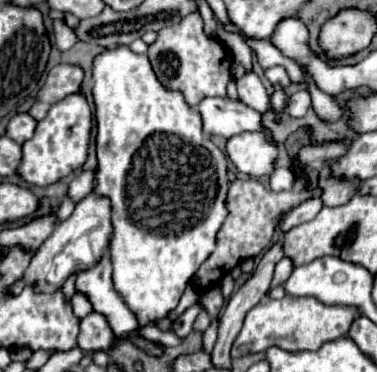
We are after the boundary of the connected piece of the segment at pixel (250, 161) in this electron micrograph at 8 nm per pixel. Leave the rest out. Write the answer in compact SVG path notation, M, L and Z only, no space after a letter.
M243 132L229 138L227 156L243 174L271 176L279 158L279 144L265 132Z

